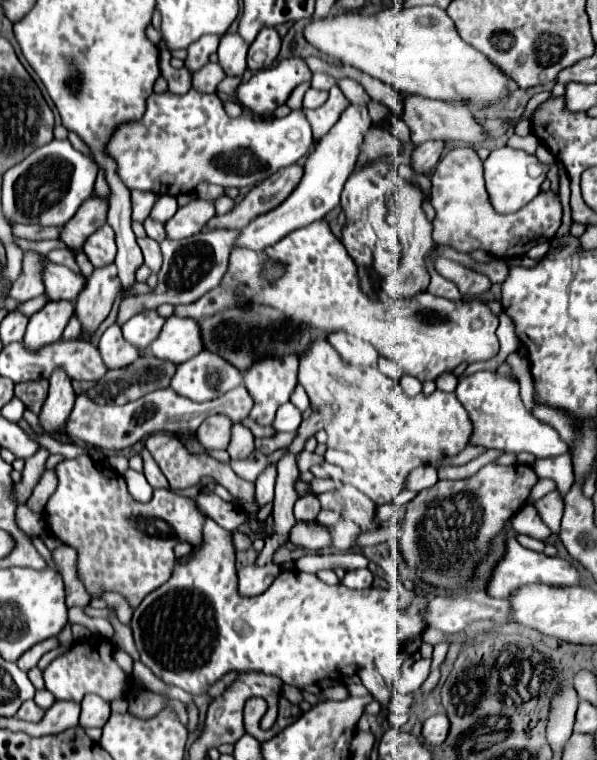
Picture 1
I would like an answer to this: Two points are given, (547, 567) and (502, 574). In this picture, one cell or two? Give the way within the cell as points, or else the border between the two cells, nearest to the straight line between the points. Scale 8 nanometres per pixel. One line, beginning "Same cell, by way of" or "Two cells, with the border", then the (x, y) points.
Same cell, by way of (523, 572)

